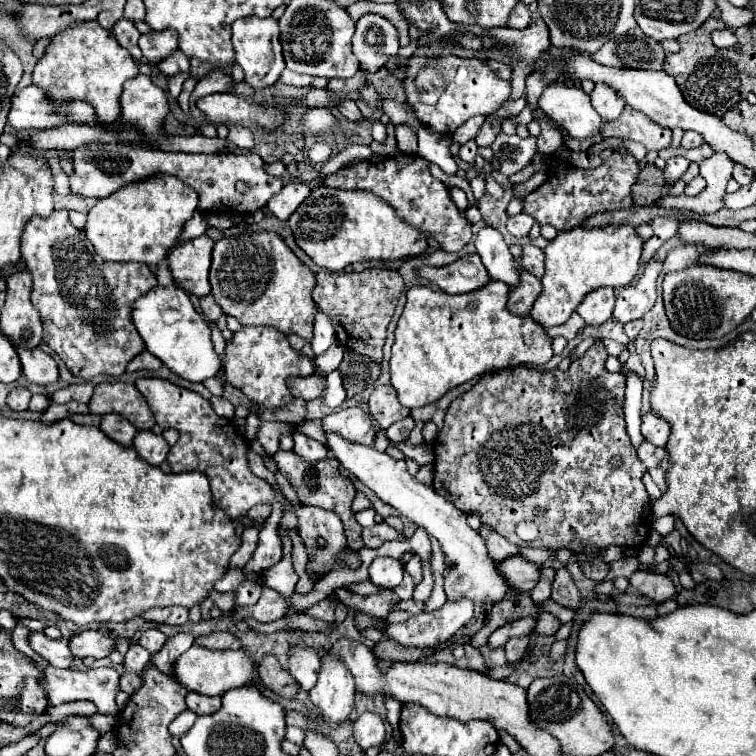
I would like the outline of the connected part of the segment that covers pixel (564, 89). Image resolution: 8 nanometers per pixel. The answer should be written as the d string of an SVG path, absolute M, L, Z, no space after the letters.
M551 82L545 86L541 98L539 98L539 108L563 130L569 132L571 138L587 138L601 128L601 118L593 110L589 96L577 88L569 86L565 82Z

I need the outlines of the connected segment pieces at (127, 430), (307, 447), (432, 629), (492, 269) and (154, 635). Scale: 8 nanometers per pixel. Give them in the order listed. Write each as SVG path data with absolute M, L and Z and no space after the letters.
M105 414L99 428L111 440L115 440L115 442L119 442L123 446L131 446L133 444L133 436L137 434L135 426L129 420L125 420L123 416L119 416L119 414Z
M295 432L295 434L293 434L293 440L295 440L295 448L293 448L293 450L295 450L301 458L305 458L305 460L309 460L309 462L319 462L319 460L323 460L323 458L327 456L327 448L325 448L321 442L317 442L317 440L307 438L305 434Z
M461 598L455 602L445 602L441 608L433 610L433 612L421 612L417 616L411 616L407 622L401 624L389 624L387 630L377 630L377 628L367 628L363 630L363 634L367 639L373 642L379 642L385 636L389 636L391 640L403 644L403 646L419 646L419 648L429 648L429 646L437 646L441 642L447 642L459 628L463 628L473 616L473 602L469 598Z
M483 228L477 234L477 254L481 256L481 262L485 264L489 276L493 280L501 280L509 286L519 286L519 262L511 256L509 246L505 244L503 236L495 228Z
M147 630L147 632L143 632L139 644L145 650L149 650L149 654L157 654L163 648L163 644L165 644L165 634L159 632L159 630Z

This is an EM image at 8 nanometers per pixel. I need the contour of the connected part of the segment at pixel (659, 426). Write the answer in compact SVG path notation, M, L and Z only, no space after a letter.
M653 410L649 412L641 412L641 432L645 436L645 440L653 442L655 446L665 446L669 440L669 424L665 422L665 418L661 420L659 414L655 414Z

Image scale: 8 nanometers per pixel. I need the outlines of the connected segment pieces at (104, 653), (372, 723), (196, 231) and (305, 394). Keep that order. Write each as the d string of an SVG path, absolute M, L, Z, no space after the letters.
M83 630L71 638L71 650L77 658L107 658L113 650L119 650L125 656L131 640L117 632L99 632L99 630Z
M363 712L357 722L353 724L353 732L355 732L355 740L361 748L369 748L375 744L381 744L385 740L385 726L379 714L373 712Z
M196 210L193 217L185 223L185 230L177 238L177 242L185 242L185 240L193 239L195 236L201 236L206 230L205 218L201 218L201 213Z
M315 372L307 378L301 378L301 376L293 376L287 380L287 386L291 390L291 394L295 398L303 398L303 400L315 400L321 396L325 384L323 384L323 378Z

